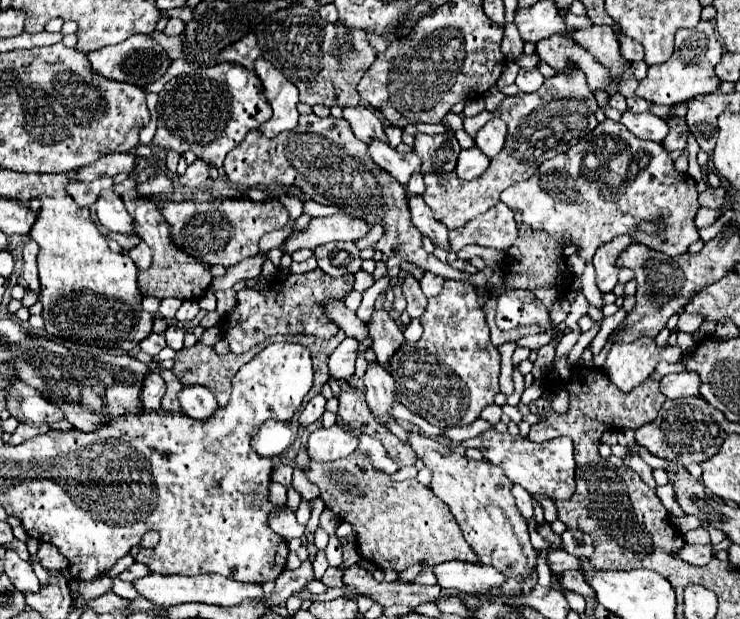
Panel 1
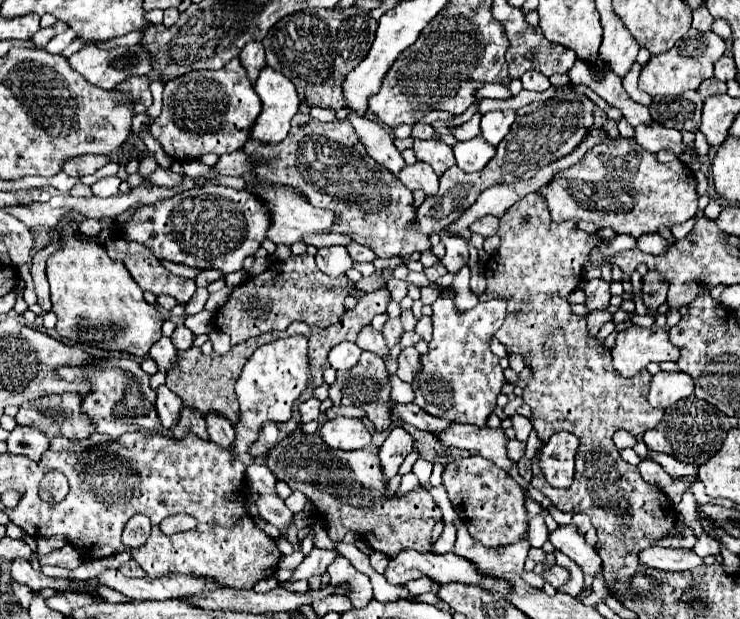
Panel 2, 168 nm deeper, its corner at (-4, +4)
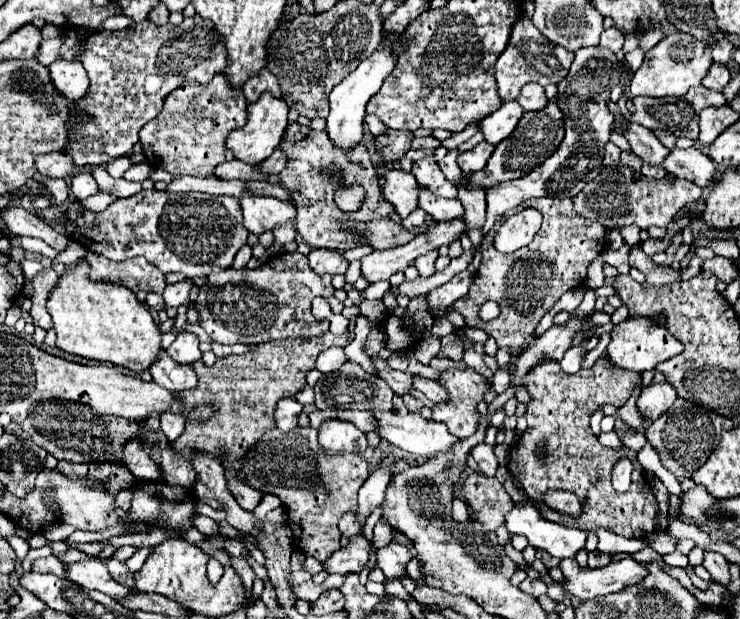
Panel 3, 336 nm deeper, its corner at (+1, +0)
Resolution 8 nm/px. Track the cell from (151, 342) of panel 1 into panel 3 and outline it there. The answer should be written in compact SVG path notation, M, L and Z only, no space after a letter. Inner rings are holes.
M166 351L160 353L158 361L150 367L150 373L158 385L162 385L172 393L182 389L192 389L198 383L194 369L190 365L178 365L174 359L166 355Z

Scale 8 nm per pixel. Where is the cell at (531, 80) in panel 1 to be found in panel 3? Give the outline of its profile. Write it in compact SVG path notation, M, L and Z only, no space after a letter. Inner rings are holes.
M528 83L522 87L522 95L518 97L518 103L526 111L540 111L548 105L548 97L544 95L544 87L538 83Z

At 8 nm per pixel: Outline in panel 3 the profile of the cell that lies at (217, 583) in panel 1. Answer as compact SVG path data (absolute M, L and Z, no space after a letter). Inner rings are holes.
M98 559L66 563L66 577L84 589L96 589L110 597L126 597L126 595L134 593L132 589L126 589L120 583L116 583L110 577L106 565Z

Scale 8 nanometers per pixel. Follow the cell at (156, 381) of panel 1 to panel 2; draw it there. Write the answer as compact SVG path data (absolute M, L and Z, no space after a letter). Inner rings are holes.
M165 383L157 387L157 415L165 429L171 429L177 423L181 407L183 401Z

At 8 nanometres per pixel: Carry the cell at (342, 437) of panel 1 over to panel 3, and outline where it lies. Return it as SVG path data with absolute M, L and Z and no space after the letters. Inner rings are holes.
M330 419L320 425L318 441L324 449L358 453L358 455L362 455L368 447L364 431L360 431L354 423L338 421L338 419Z

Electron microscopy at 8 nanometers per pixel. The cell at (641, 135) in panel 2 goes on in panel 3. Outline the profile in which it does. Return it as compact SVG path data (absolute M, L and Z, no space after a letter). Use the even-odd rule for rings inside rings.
M694 147L672 149L670 155L664 161L664 169L670 175L682 177L682 179L686 179L690 183L696 183L700 187L712 185L714 181L720 179L720 171L716 169L714 161Z

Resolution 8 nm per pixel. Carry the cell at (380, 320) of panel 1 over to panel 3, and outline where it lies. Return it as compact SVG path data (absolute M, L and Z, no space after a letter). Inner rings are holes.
M418 377L418 379L414 381L414 389L422 391L432 403L446 403L446 401L448 401L448 393L446 393L446 389L444 389L438 381Z

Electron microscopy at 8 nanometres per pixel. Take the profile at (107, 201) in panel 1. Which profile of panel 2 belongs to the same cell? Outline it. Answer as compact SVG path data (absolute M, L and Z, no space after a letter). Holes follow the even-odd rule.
M103 177L95 185L91 185L91 189L97 197L115 197L119 195L119 183L119 177Z

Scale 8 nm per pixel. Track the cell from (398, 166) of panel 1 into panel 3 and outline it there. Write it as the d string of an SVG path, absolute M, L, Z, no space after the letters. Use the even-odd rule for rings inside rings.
M420 187L418 195L420 209L424 209L432 219L436 221L448 221L448 219L462 219L464 221L464 207L458 199L442 199L436 195L430 195L428 189Z

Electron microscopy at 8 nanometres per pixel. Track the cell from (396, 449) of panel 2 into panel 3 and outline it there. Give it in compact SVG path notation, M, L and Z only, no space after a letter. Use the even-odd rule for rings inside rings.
M388 457L360 487L358 509L356 509L358 523L364 523L366 517L384 501L384 493L386 493L390 475L392 475L392 465L394 465L394 457Z

